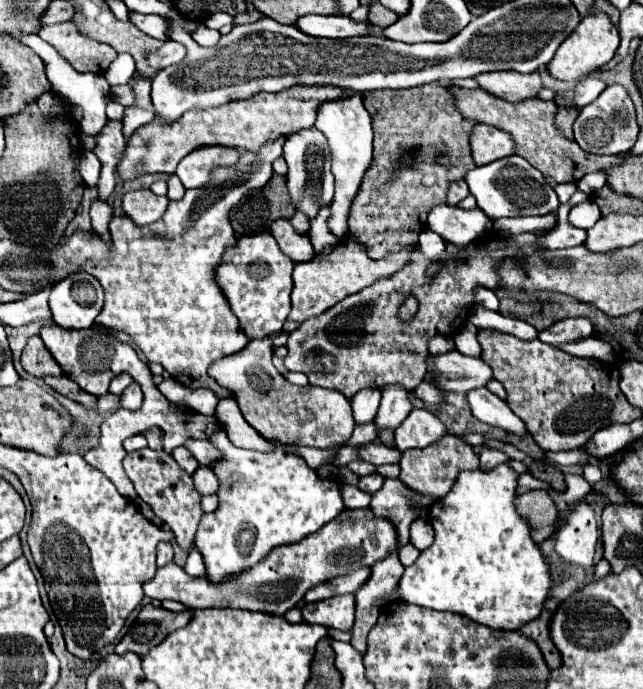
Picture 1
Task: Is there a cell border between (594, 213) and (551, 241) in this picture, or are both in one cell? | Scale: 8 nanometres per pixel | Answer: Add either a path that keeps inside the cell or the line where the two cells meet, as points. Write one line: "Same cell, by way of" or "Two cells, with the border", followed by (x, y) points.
Two cells, with the border (587, 231), (569, 225), (568, 214), (570, 213), (573, 206), (576, 206), (589, 199)

